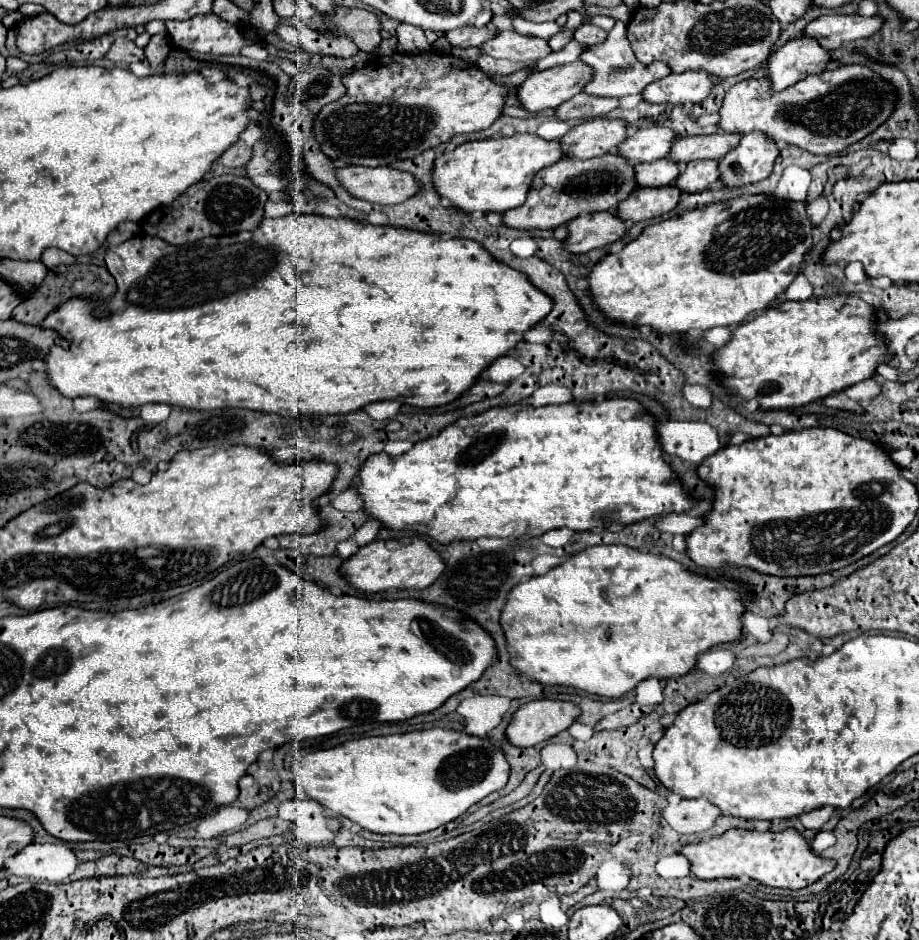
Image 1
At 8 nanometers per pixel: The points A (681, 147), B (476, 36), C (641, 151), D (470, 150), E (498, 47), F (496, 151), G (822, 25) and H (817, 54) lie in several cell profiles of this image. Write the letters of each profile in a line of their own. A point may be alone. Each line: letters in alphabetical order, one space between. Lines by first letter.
A
B
C
D F
E
G
H

